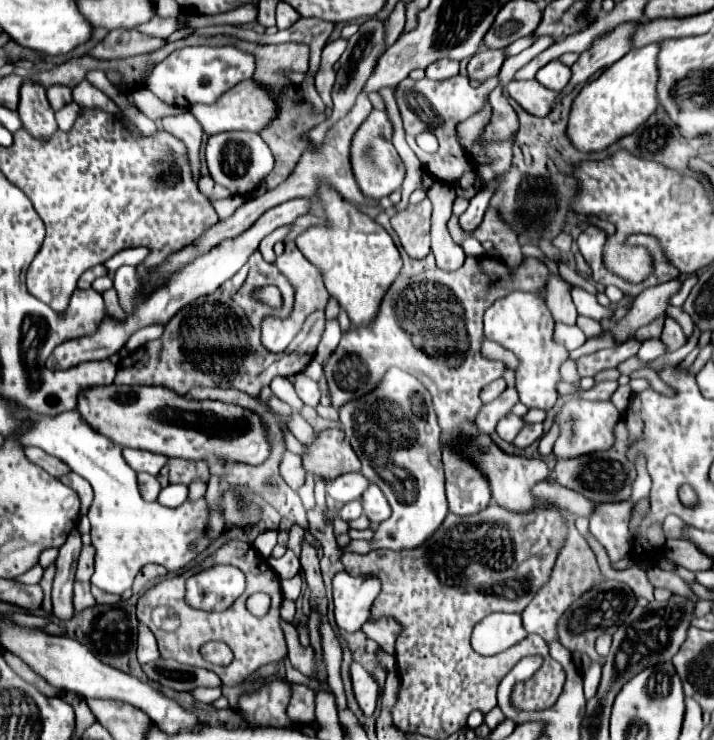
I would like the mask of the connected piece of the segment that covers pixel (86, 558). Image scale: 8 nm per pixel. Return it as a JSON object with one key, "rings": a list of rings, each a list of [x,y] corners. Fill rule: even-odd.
{"rings":[[[91,545],[81,549],[75,581],[89,581],[91,579],[91,575],[93,575],[93,555],[95,555],[95,549]]]}

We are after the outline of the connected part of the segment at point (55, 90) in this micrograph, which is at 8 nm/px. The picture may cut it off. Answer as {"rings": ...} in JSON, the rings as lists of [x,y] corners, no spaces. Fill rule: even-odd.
{"rings":[[[51,87],[51,89],[47,89],[47,99],[49,99],[49,103],[51,103],[51,107],[55,111],[59,111],[61,107],[65,107],[67,103],[73,101],[71,91],[67,87]]]}

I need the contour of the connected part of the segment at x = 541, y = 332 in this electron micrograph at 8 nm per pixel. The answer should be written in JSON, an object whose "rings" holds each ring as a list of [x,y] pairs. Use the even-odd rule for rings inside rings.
{"rings":[[[511,291],[509,295],[497,299],[485,311],[485,337],[513,351],[519,359],[519,367],[515,369],[515,387],[519,391],[519,401],[529,409],[551,409],[559,397],[557,385],[561,381],[561,365],[569,359],[569,351],[553,339],[555,321],[551,311],[547,309],[541,293],[527,291]]]}

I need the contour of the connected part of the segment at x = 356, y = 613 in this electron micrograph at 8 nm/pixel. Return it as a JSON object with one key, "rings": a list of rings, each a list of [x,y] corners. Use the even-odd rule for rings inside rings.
{"rings":[[[337,573],[333,579],[333,603],[337,629],[355,633],[369,619],[371,603],[379,593],[379,579],[357,579],[349,573]]]}

